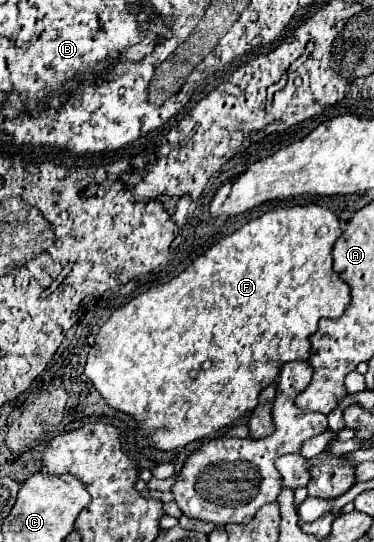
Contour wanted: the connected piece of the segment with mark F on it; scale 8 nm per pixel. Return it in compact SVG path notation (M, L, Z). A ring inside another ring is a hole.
M296 205L296 207L280 207L274 211L268 211L260 219L246 223L242 229L238 229L232 235L218 241L214 247L210 247L204 255L200 255L186 271L182 271L172 281L140 293L130 303L126 303L124 307L116 309L110 315L110 319L100 327L100 331L94 339L94 345L90 347L84 375L92 381L96 391L104 397L104 401L110 407L134 417L134 421L138 423L138 435L136 435L138 447L146 445L146 437L140 437L140 433L146 429L152 435L150 447L154 447L158 451L170 451L176 447L184 447L196 439L218 433L220 429L232 425L236 419L250 415L254 411L254 407L258 405L260 391L276 381L284 363L308 359L310 335L314 335L318 331L318 321L322 317L326 317L326 319L340 317L342 311L346 309L346 303L350 303L348 285L340 279L340 275L336 271L332 271L332 247L334 247L336 239L340 237L340 233L342 231L338 225L338 217L332 211L318 207L318 205Z

